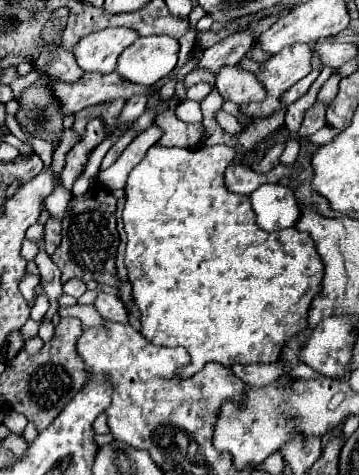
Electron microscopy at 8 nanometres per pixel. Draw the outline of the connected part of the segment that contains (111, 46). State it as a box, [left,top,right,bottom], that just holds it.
[73,28,137,74]

